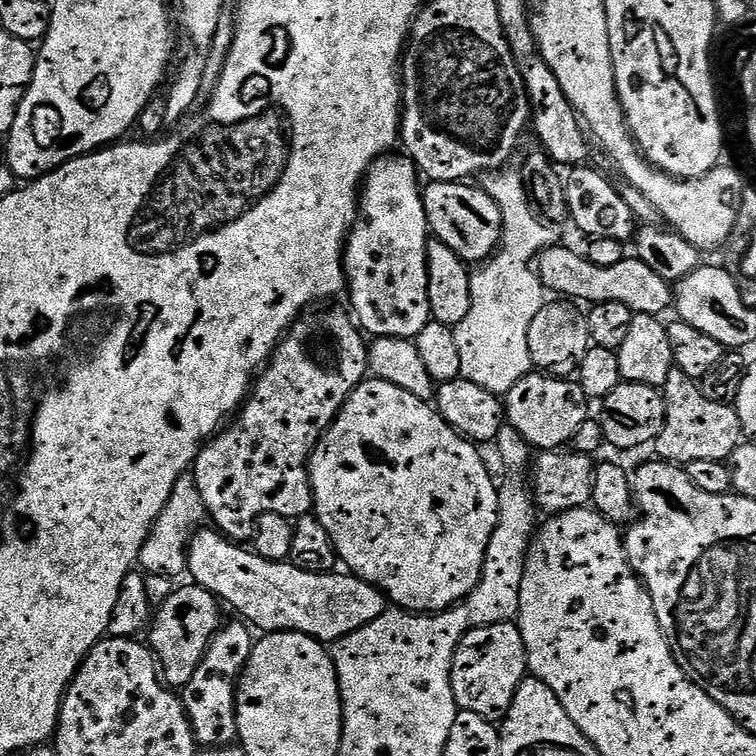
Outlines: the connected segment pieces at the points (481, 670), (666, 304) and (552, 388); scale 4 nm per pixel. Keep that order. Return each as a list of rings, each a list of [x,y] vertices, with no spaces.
[[[515,623],[491,624],[470,630],[462,638],[452,659],[450,686],[454,690],[456,707],[461,712],[478,714],[493,722],[502,722],[510,710],[510,702],[514,702],[514,694],[518,686],[529,675],[526,646],[522,642],[522,634]]]
[[[560,247],[544,249],[534,265],[549,293],[557,292],[555,294],[557,297],[567,298],[572,302],[585,300],[585,305],[588,306],[602,302],[622,302],[622,306],[630,306],[633,314],[646,316],[659,317],[664,314],[660,312],[666,311],[667,308],[669,311],[673,307],[673,285],[667,280],[658,278],[658,274],[654,274],[654,270],[646,266],[646,262],[638,258],[625,258],[618,262],[618,266],[594,266],[594,262],[590,262],[587,255],[580,253],[579,256],[568,248]]]
[[[537,370],[523,376],[503,397],[503,402],[507,427],[521,436],[529,448],[540,452],[560,450],[571,445],[582,422],[590,418],[590,401],[579,382]]]

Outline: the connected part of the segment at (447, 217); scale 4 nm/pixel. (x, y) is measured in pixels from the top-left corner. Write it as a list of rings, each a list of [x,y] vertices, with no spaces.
[[[432,182],[423,189],[424,209],[428,215],[429,221],[440,223],[440,232],[438,239],[446,246],[456,249],[458,258],[462,258],[464,263],[469,266],[479,266],[486,260],[492,259],[497,248],[500,246],[500,238],[504,235],[504,223],[500,208],[490,198],[490,194],[485,192],[483,187],[476,186],[468,182]]]

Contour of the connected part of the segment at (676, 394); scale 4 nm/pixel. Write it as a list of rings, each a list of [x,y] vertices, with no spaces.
[[[673,367],[662,391],[668,409],[662,430],[654,441],[655,455],[659,459],[681,466],[690,462],[727,461],[734,449],[740,447],[740,419],[731,403],[722,400],[710,402],[710,398],[702,394],[699,383],[682,374],[678,367]]]

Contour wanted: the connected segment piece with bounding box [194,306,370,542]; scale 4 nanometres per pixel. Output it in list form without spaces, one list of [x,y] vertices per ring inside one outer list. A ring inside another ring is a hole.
[[[324,306],[301,315],[288,329],[284,339],[277,344],[271,360],[264,365],[258,379],[251,385],[240,411],[196,456],[196,487],[201,494],[207,519],[233,542],[251,541],[256,535],[256,523],[258,518],[262,518],[262,514],[299,518],[313,511],[308,461],[312,459],[316,443],[336,421],[336,415],[340,413],[350,394],[369,375],[370,344],[365,333],[347,311],[344,313],[340,308],[328,307],[332,306]]]

